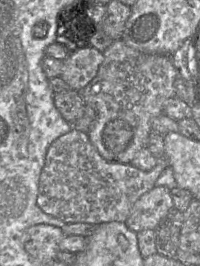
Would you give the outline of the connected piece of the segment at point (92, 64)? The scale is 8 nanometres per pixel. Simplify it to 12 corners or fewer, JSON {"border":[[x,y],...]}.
{"border":[[80,46],[63,61],[60,77],[80,92],[95,78],[102,52]]}

